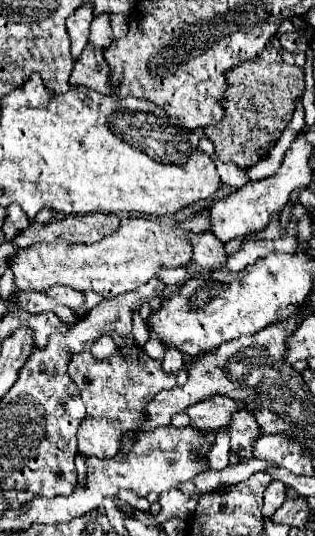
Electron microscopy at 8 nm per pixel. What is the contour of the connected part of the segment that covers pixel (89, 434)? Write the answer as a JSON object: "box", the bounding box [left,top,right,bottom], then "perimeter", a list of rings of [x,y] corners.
{"box":[68,345,176,457],"perimeter":[[[138,345],[120,347],[110,359],[96,359],[90,351],[72,353],[68,363],[68,375],[80,389],[80,397],[86,403],[86,417],[78,427],[78,451],[84,455],[112,457],[118,453],[118,439],[124,431],[138,429],[146,421],[146,407],[158,391],[172,389],[176,375],[166,373],[162,363],[150,359]]]}

